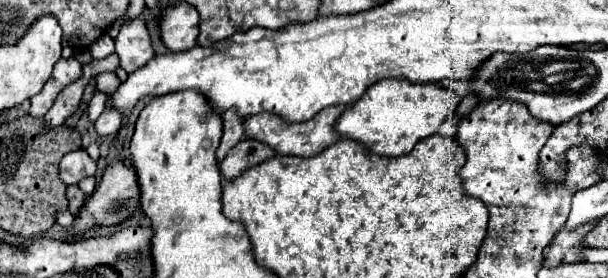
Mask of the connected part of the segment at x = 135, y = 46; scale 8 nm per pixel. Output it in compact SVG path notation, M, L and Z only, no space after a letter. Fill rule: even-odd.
M137 16L121 24L119 36L115 38L115 52L119 54L121 68L125 72L133 72L141 68L145 62L149 62L155 56L145 16Z

